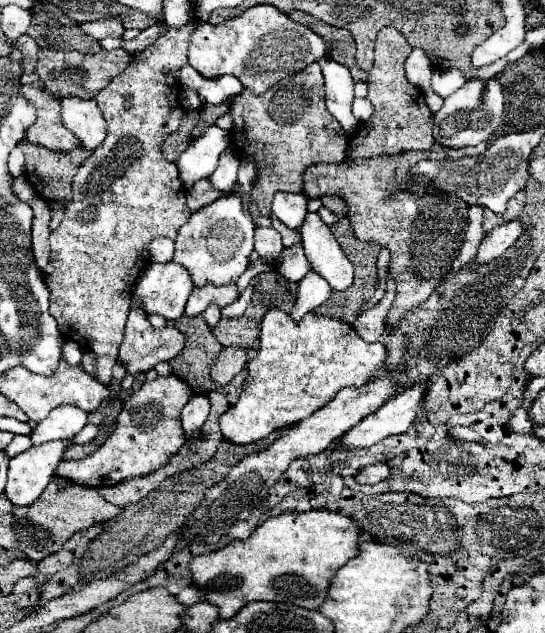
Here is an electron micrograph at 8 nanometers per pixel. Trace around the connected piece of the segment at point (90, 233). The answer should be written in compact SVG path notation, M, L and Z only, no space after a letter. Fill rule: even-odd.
M192 23L180 29L170 29L146 51L132 57L132 63L112 79L112 83L96 95L96 103L108 123L108 135L104 143L94 149L94 153L80 165L72 191L74 199L66 207L64 221L50 235L50 261L42 269L44 281L50 287L50 315L58 321L58 329L64 339L76 341L82 351L92 351L96 355L98 379L108 385L112 379L112 367L118 357L118 347L122 343L126 317L130 313L130 287L136 283L140 271L148 265L148 245L156 237L176 239L178 229L190 219L192 211L186 205L186 191L178 179L178 169L174 163L166 161L160 145L168 133L180 127L184 109L180 107L180 83L166 75L166 69L180 69L188 65L188 41L192 33ZM130 97L132 107L124 109L124 99Z

